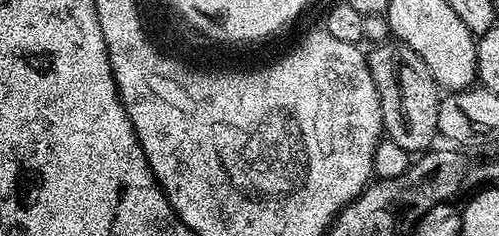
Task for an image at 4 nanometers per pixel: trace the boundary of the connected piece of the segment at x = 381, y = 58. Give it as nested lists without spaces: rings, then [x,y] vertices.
[[[396,40],[376,43],[368,51],[371,80],[375,80],[375,88],[379,92],[379,108],[383,116],[383,134],[399,148],[403,148],[410,156],[420,155],[434,145],[433,137],[438,137],[439,108],[443,97],[437,81],[431,76],[431,68],[423,64],[423,60],[410,46],[403,46]]]

